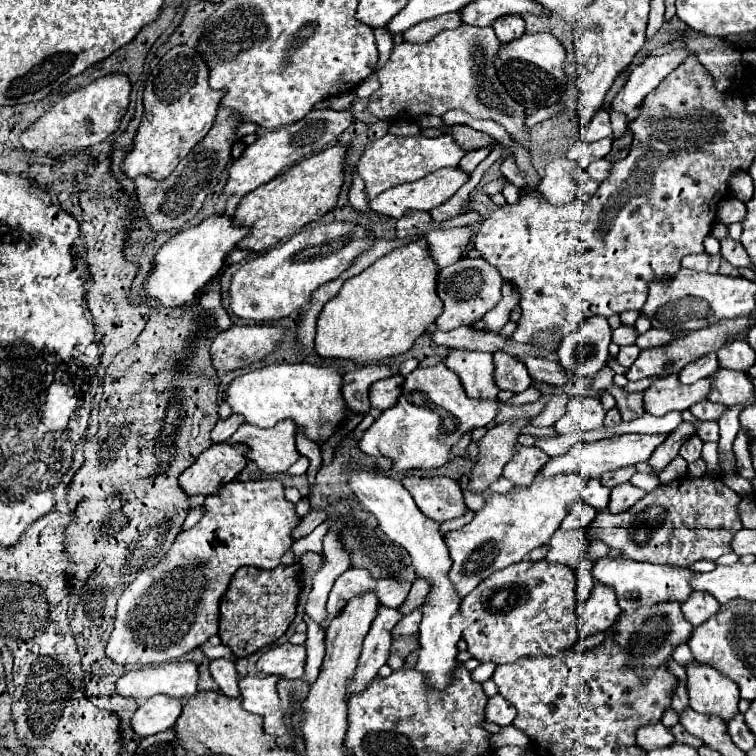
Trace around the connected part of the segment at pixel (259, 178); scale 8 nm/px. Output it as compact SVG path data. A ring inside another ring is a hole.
M312 109L304 119L286 125L282 129L274 129L266 135L262 135L254 145L248 145L240 159L236 159L228 169L228 183L224 187L224 193L250 193L256 187L268 183L276 175L280 175L286 167L294 165L296 161L324 149L330 145L340 133L348 129L352 123L352 115L344 111L332 111L332 109Z

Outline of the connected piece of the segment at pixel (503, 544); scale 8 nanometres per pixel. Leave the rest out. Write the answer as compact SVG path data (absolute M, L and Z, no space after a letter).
M540 471L528 487L514 487L510 493L492 493L486 497L484 507L474 515L474 519L458 531L448 533L448 549L452 557L452 579L456 593L464 599L476 585L488 579L492 573L522 561L534 547L546 545L552 533L560 527L572 501L580 497L588 475L556 475L544 479Z

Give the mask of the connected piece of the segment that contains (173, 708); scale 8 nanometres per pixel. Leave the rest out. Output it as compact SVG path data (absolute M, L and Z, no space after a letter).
M154 695L138 707L136 715L132 717L132 729L140 737L172 729L176 725L176 719L180 717L182 707L182 699L172 699L170 695Z

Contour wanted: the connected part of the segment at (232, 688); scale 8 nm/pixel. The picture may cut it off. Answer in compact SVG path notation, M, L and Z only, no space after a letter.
M214 659L210 661L210 671L216 683L220 685L222 693L228 697L238 697L240 687L238 687L238 671L232 659Z

